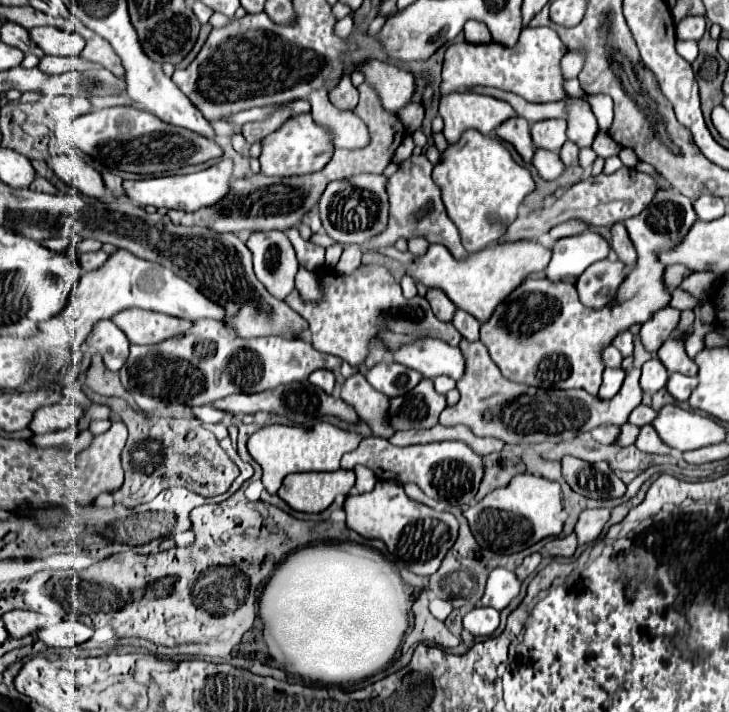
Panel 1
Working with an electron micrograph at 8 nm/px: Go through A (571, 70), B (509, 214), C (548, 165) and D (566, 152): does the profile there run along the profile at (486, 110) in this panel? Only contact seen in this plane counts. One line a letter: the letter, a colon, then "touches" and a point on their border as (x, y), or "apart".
A: apart
B: touches (473, 129)
C: apart
D: apart

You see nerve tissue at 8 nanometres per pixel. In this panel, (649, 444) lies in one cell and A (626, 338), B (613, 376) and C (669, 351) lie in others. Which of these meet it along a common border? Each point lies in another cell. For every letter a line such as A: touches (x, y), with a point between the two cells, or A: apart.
A: apart
B: apart
C: apart

